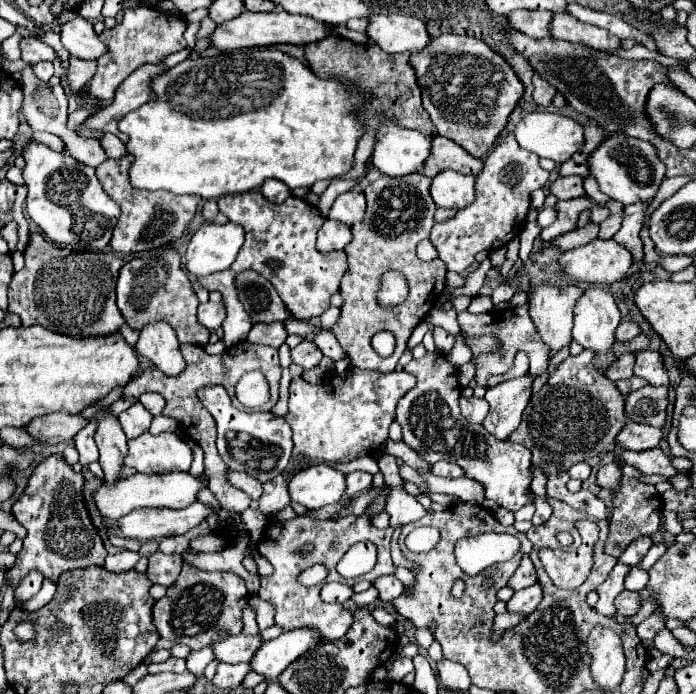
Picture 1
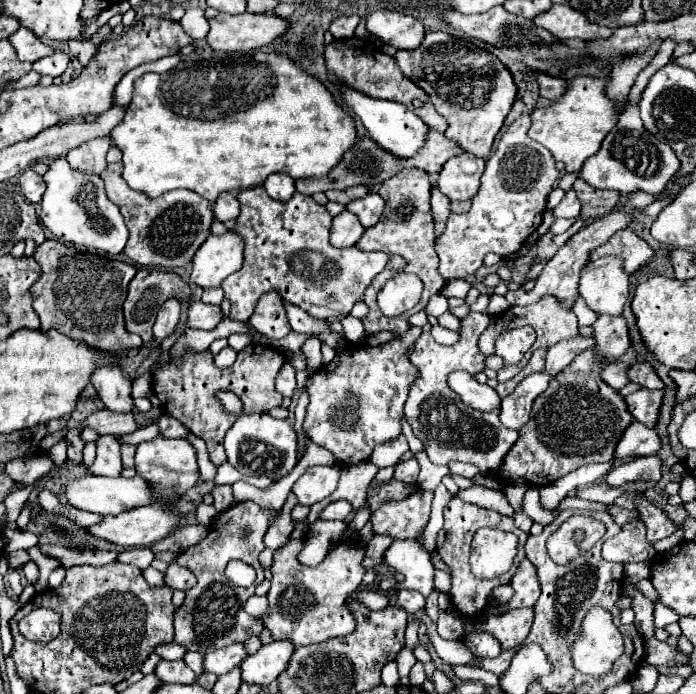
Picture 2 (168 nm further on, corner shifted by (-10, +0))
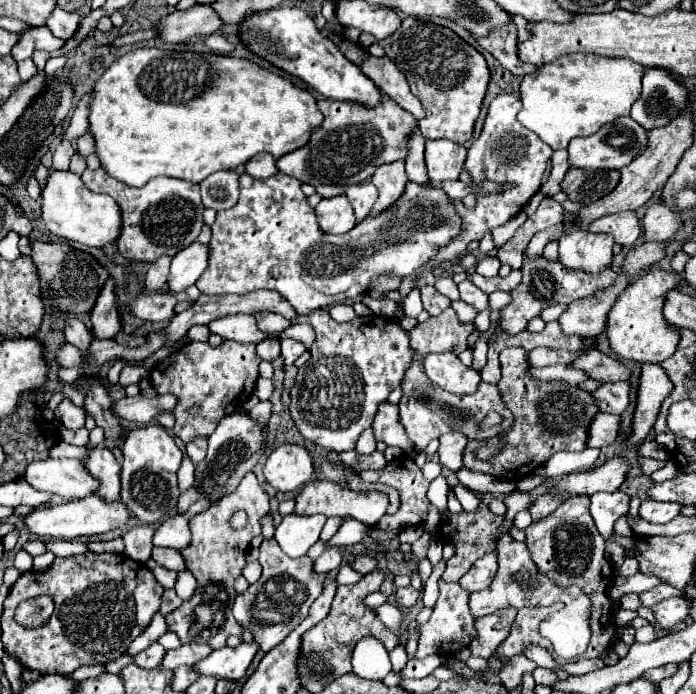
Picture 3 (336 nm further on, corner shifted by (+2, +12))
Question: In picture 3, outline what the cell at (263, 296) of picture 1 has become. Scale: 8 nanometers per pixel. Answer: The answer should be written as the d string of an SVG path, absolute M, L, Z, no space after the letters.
M256 312L254 314L256 318L256 324L262 332L268 332L268 334L278 334L282 330L286 330L290 326L290 320L286 320L284 316L280 314L274 314L274 312Z

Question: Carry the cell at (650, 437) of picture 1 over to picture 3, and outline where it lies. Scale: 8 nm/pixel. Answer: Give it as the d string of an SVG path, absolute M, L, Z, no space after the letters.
M600 412L594 418L594 422L590 424L588 446L592 446L592 448L610 446L618 438L618 432L620 432L620 416Z

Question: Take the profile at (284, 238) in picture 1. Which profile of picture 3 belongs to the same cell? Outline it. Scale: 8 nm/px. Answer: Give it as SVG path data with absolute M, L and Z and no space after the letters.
M282 172L266 180L242 174L240 200L230 210L216 214L210 266L196 286L208 296L242 296L258 288L276 290L294 306L298 316L308 316L318 308L364 294L368 284L382 272L402 278L412 274L458 232L460 218L450 198L436 184L418 186L408 182L404 196L382 216L366 218L350 232L330 236L318 228L300 180Z

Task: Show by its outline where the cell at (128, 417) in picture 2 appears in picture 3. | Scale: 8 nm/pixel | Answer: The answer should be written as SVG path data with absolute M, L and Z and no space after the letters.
M138 394L134 398L126 396L118 402L114 402L110 408L112 408L112 414L116 414L118 418L146 424L146 422L154 420L160 412L172 412L174 406L176 406L176 398L172 394L150 398L150 400L144 398L142 394Z

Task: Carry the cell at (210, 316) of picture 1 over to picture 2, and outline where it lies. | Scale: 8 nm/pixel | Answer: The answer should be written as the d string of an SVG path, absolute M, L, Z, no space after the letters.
M192 302L186 310L186 328L212 330L222 320L220 306L208 306L204 302Z

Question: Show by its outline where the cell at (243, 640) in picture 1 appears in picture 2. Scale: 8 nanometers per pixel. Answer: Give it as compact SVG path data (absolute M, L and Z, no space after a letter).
M232 644L222 650L212 650L204 654L204 672L214 672L216 676L222 676L236 668L246 656L248 654L244 650L244 644Z

